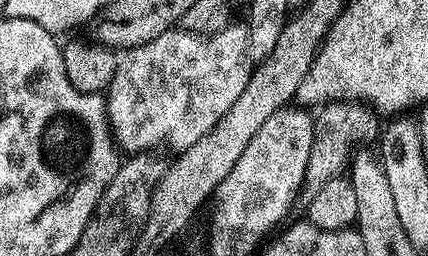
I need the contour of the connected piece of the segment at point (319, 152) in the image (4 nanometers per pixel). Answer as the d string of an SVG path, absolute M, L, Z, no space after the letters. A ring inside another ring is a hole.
M327 102L313 115L314 135L308 152L308 168L304 172L297 209L309 211L310 198L328 184L328 180L347 173L348 167L359 148L366 148L369 142L377 143L380 138L379 115L361 102Z

